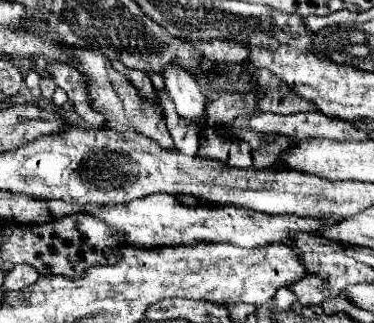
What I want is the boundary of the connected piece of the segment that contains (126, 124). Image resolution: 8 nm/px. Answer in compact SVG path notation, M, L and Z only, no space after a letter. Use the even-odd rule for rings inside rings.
M68 48L68 52L70 52L68 66L76 68L88 80L90 106L92 106L92 110L96 110L98 114L102 114L106 118L106 126L110 130L114 130L114 132L138 132L138 134L154 140L164 150L176 150L174 142L168 134L164 112L162 112L160 104L146 98L124 74L116 72L112 68L110 60L106 56L102 56L100 52L84 50L84 48Z

